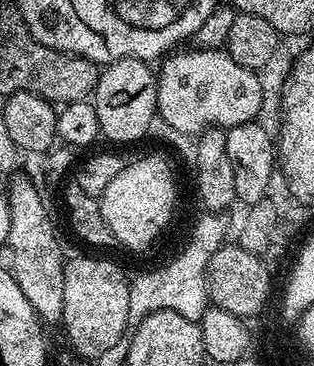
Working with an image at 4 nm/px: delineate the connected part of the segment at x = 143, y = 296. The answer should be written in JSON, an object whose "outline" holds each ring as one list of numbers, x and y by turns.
{"outline":[[206,211,201,215,203,217,190,229,190,242,171,261,129,278,128,315,131,326,138,326,145,317,156,311,176,311,176,315,184,315,184,319,197,322,206,314,211,304,210,292,206,289,206,268,212,255,216,255,220,246,227,244,228,237,222,213]]}

